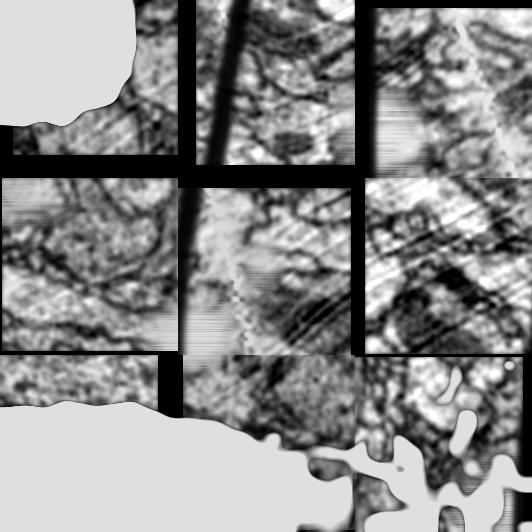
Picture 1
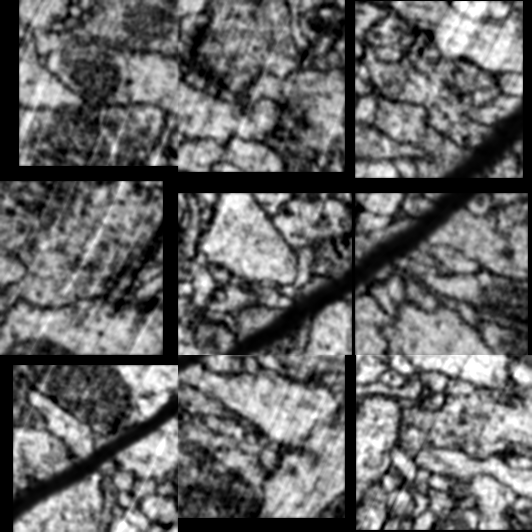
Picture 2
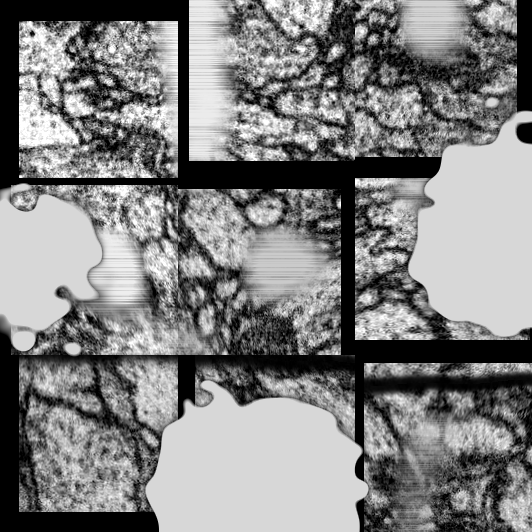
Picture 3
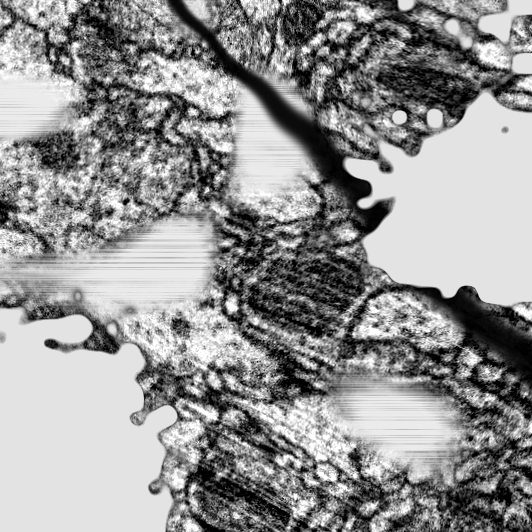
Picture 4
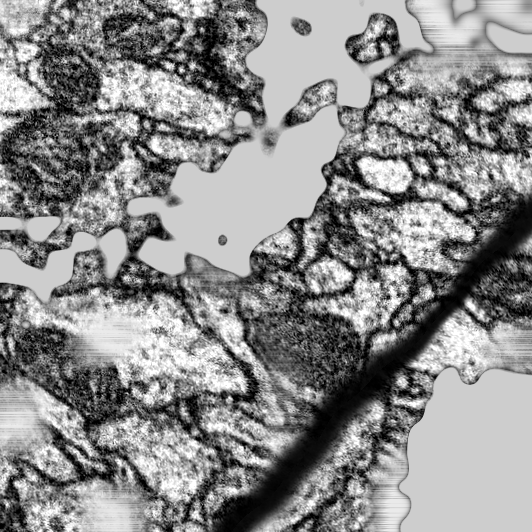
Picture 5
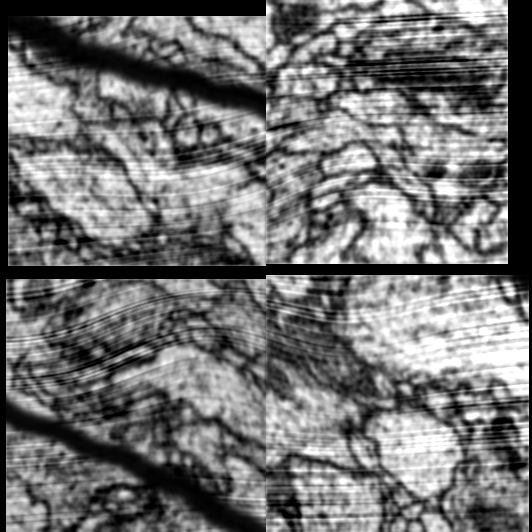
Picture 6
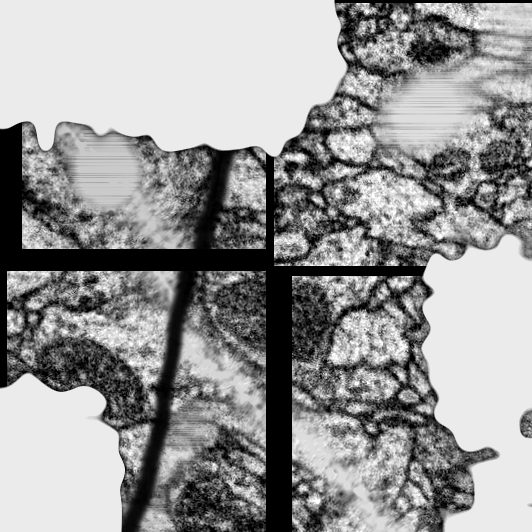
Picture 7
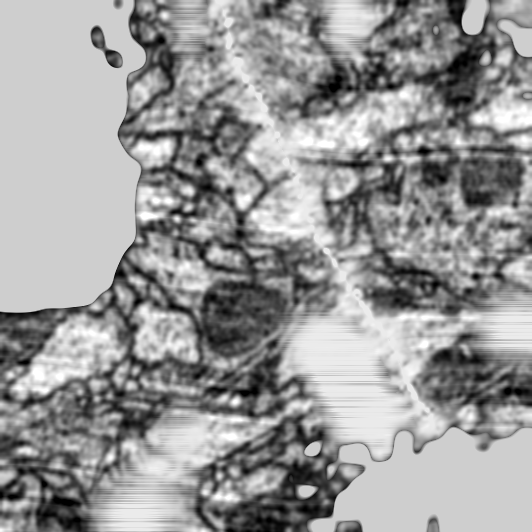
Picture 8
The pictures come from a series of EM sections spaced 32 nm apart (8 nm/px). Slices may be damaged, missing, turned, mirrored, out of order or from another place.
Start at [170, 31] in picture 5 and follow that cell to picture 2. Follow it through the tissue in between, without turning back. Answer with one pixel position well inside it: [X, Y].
[130, 14]

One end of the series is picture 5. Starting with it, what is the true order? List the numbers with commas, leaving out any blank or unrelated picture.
5, 2, 7, 8, 4, 1, 3, 6

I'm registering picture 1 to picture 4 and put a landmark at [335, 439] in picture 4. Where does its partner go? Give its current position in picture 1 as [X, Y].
[530, 289]

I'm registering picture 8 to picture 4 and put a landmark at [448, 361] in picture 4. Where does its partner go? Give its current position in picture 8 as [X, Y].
[132, 377]

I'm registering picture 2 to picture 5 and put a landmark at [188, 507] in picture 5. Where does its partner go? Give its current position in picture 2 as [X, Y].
[158, 478]

